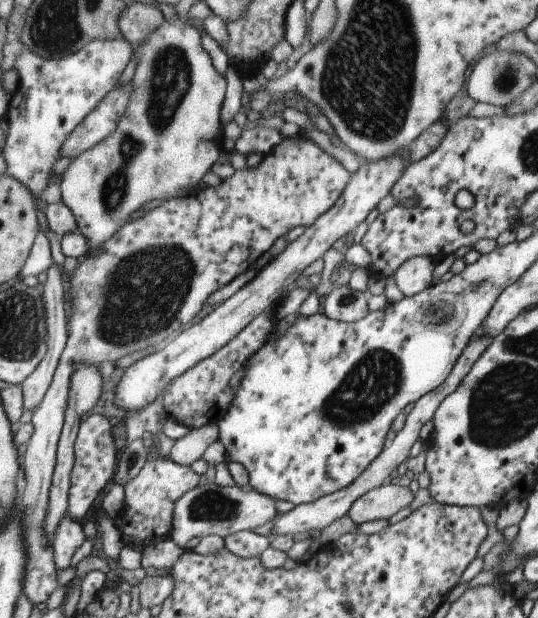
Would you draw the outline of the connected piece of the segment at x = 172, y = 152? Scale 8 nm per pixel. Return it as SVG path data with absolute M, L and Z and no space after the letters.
M178 17L175 20L166 19L153 34L150 34L150 36L134 48L134 54L137 56L137 68L135 69L135 76L132 82L130 82L133 85L133 94L126 113L118 124L116 131L108 139L100 142L91 150L74 158L66 172L62 175L61 201L74 214L77 229L86 238L89 247L88 254L98 253L99 249L102 249L103 245L110 240L120 228L123 228L129 222L132 213L139 210L144 204L148 204L148 202L152 202L152 200L176 198L177 195L181 194L183 191L194 191L200 180L211 170L212 166L216 164L216 161L218 161L224 151L224 126L221 123L220 114L223 103L225 102L227 83L225 76L214 68L208 52L204 50L204 46L202 45L200 32L190 24L189 20L182 22Z

